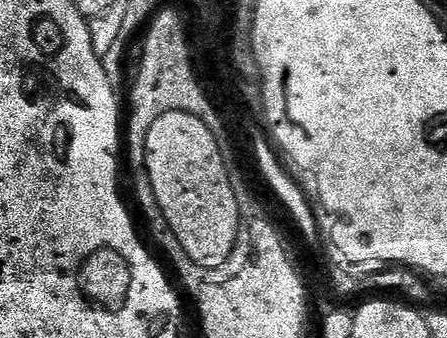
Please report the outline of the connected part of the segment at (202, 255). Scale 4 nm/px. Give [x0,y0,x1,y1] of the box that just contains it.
[141,111,241,271]

